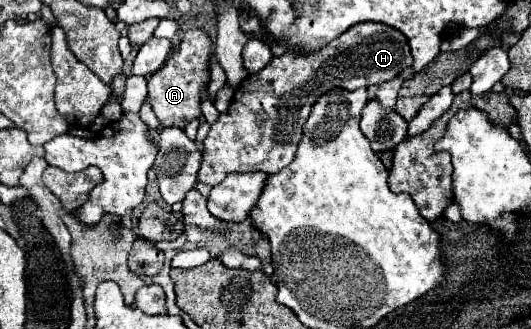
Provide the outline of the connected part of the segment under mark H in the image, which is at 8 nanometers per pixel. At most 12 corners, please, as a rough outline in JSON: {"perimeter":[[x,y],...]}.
{"perimeter":[[369,21],[315,53],[285,51],[237,87],[197,179],[279,173],[309,107],[411,65],[407,37]]}

